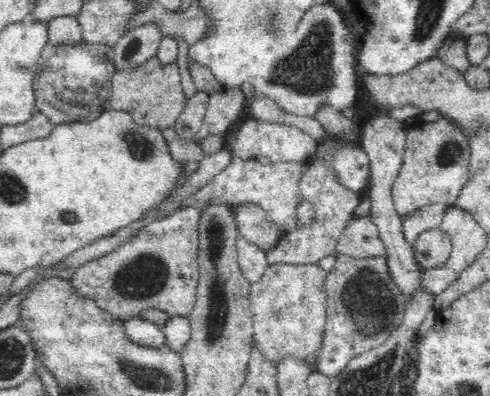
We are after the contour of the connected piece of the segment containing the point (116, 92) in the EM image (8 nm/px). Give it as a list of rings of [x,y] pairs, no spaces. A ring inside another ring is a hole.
[[[153,56],[140,66],[111,72],[109,97],[111,108],[130,112],[138,125],[147,125],[160,130],[173,127],[178,116],[182,114],[187,100],[182,91],[180,72],[176,63],[162,65],[160,59]]]

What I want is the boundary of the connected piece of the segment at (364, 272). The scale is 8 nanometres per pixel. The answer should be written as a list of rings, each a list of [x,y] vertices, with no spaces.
[[[341,254],[332,271],[327,273],[327,319],[315,370],[328,377],[338,376],[355,356],[384,344],[404,320],[407,298],[394,284],[387,258],[377,257],[353,258]]]

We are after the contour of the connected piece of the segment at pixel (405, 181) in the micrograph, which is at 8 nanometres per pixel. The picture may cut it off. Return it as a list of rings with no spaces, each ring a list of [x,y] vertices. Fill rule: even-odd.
[[[442,116],[433,122],[410,124],[403,164],[392,184],[391,194],[397,213],[406,218],[411,212],[430,204],[446,204],[454,208],[470,178],[470,160],[469,138],[455,121]]]

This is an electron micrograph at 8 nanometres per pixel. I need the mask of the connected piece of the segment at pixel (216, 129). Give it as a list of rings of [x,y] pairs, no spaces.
[[[223,87],[211,94],[202,128],[192,141],[200,143],[208,136],[225,134],[236,120],[242,118],[244,110],[246,110],[246,98],[240,87]]]

